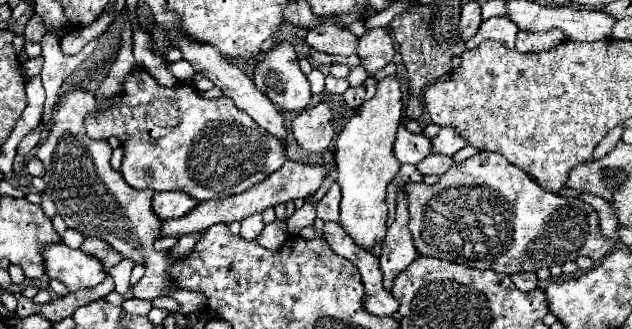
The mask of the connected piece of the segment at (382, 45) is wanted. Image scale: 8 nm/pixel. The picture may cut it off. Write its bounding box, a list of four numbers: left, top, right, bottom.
[358,28,396,74]

